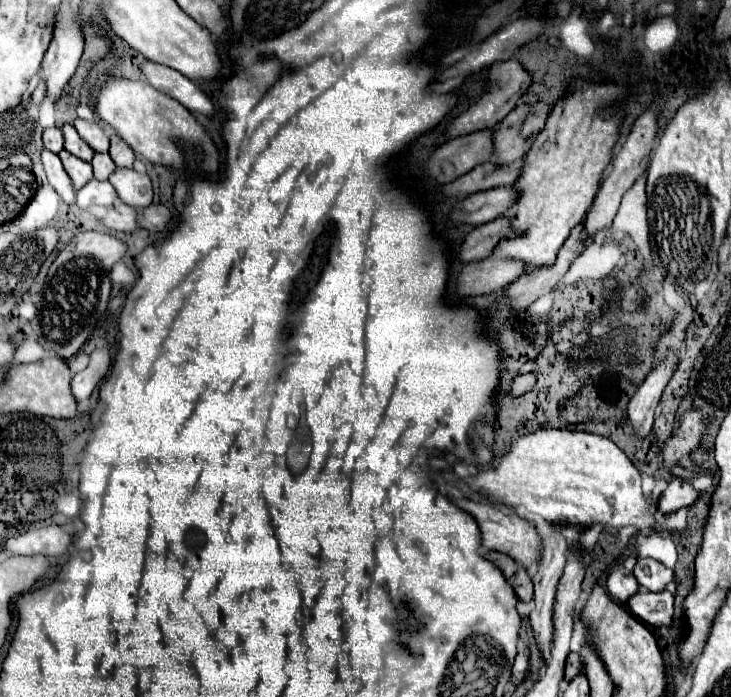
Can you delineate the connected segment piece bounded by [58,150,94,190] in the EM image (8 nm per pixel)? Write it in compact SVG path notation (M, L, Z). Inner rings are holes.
M62 150L58 156L60 156L60 160L64 164L64 170L68 172L68 176L74 184L74 190L80 190L86 182L90 182L94 178L92 176L92 164L82 162L80 158L72 156L68 150Z

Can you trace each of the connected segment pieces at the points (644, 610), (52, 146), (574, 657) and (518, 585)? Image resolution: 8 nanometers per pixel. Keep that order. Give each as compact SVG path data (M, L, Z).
M638 592L628 602L632 614L652 628L670 628L674 620L674 594L664 592Z
M48 128L44 130L42 134L42 140L44 140L44 148L48 148L50 152L60 152L64 148L64 136L58 128Z
M570 652L570 658L566 660L566 680L572 680L582 670L584 670L584 664L578 660L578 654Z
M520 568L514 574L514 592L516 592L516 596L522 602L530 602L532 600L532 580L528 578L528 574L526 574L524 568Z

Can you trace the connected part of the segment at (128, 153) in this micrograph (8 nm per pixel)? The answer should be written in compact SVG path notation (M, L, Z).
M105 130L105 133L110 140L110 156L114 158L116 166L120 166L120 168L132 168L132 164L136 160L134 150L120 136L116 136L115 131Z

